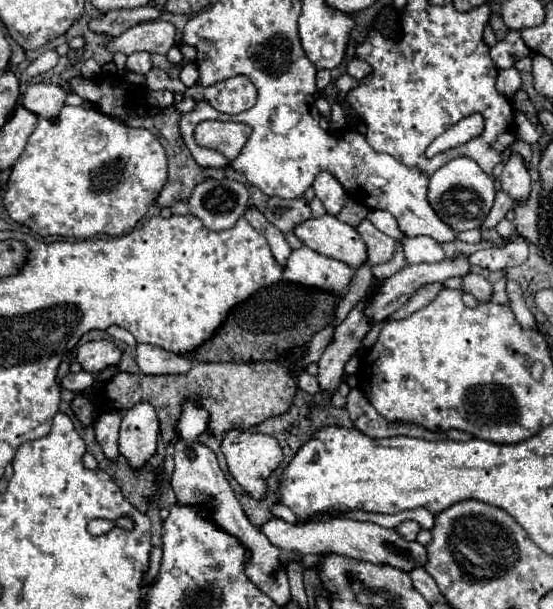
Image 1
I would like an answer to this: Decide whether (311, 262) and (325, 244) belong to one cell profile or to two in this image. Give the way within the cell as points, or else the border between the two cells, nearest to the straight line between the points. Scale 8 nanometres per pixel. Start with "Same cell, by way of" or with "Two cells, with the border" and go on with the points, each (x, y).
Two cells, with the border (303, 245), (313, 249), (319, 255), (342, 261), (356, 270)

